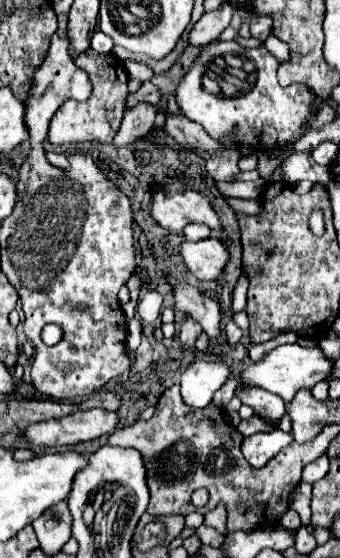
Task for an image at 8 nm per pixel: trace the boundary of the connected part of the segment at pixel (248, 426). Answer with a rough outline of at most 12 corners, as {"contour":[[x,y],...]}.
{"contour":[[258,416],[242,420],[238,430],[244,436],[256,432],[270,432],[266,426]]}

